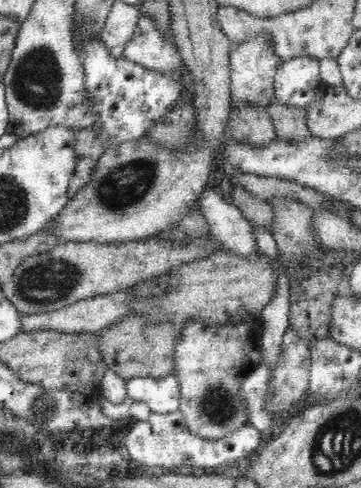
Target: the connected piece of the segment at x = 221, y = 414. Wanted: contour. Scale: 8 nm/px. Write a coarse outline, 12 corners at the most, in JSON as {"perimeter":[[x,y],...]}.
{"perimeter":[[189,320],[175,341],[193,434],[244,424],[239,391],[264,359],[246,323]]}

